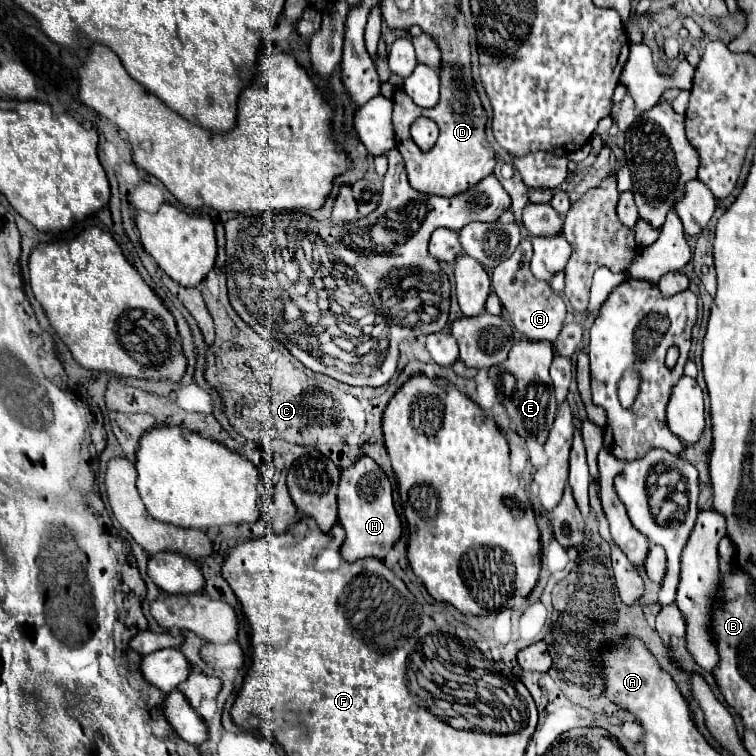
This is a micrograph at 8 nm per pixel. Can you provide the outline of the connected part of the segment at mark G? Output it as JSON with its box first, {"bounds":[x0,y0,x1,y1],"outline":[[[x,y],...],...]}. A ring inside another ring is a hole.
{"bounds":[492,238,566,342],"outline":[[[524,238],[518,244],[512,258],[500,262],[492,270],[492,288],[494,288],[496,296],[500,298],[514,330],[524,334],[532,342],[542,342],[542,340],[554,342],[566,320],[566,304],[562,302],[562,298],[556,292],[552,292],[548,288],[548,284],[544,280],[534,278],[534,274],[530,272],[530,260],[532,260],[532,244],[530,244],[530,240]]]}

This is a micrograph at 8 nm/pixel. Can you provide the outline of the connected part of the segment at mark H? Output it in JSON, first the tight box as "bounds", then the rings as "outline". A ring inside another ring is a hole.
{"bounds":[338,456,402,562],"outline":[[[362,456],[352,466],[342,470],[338,486],[338,520],[346,530],[346,540],[340,548],[340,554],[348,562],[368,556],[382,560],[392,544],[400,538],[402,524],[394,510],[390,480],[372,458]]]}

